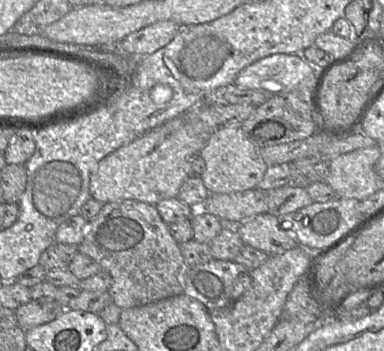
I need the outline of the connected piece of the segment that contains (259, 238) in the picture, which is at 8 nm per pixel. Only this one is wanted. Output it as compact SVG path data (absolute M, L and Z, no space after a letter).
M270 213L258 214L238 224L236 232L245 245L269 256L282 254L298 246L295 237L283 230L278 217Z

